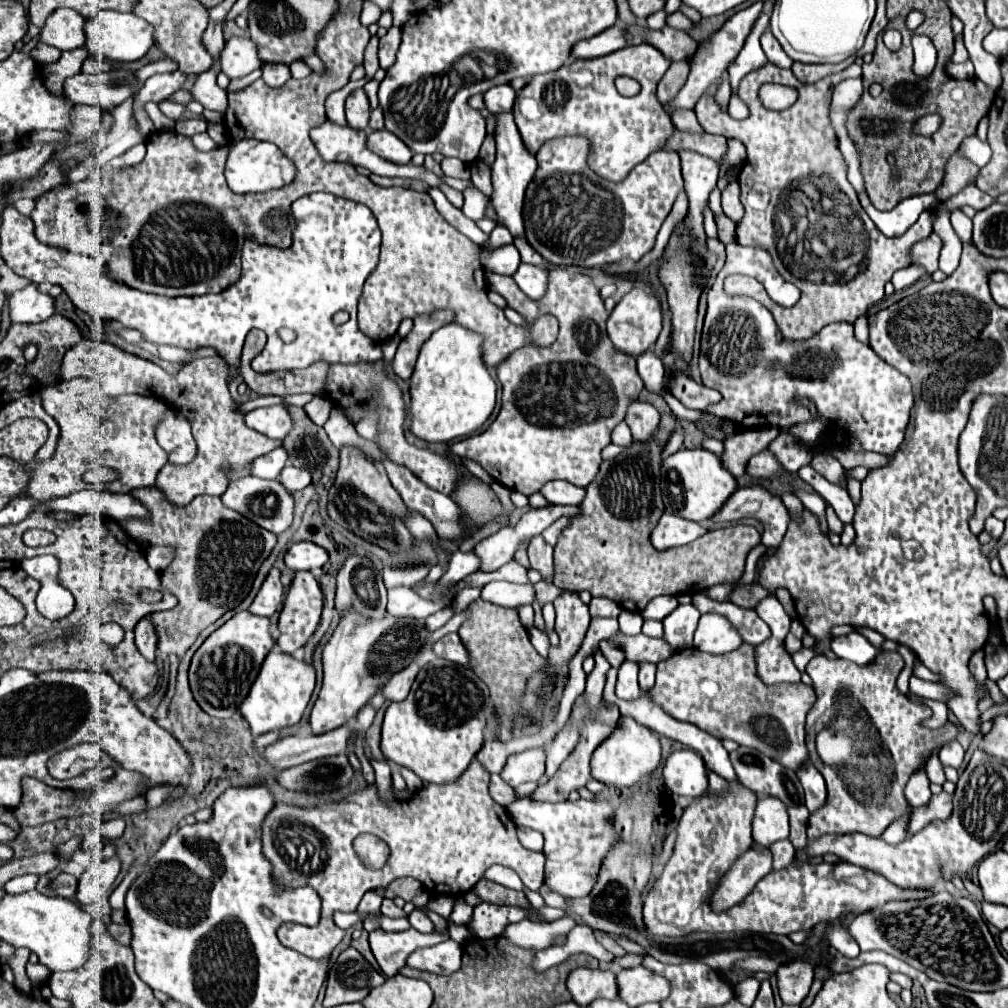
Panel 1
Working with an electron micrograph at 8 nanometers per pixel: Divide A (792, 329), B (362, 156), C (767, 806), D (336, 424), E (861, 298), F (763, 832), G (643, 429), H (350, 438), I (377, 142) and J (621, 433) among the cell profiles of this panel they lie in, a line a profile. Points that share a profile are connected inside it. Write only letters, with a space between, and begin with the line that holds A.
A E
B
C F
D H
G
I
J

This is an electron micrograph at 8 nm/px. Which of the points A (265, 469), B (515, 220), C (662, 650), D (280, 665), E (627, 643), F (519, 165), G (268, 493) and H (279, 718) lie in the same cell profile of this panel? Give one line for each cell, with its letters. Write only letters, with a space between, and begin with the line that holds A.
A
B F
C E
D H
G

